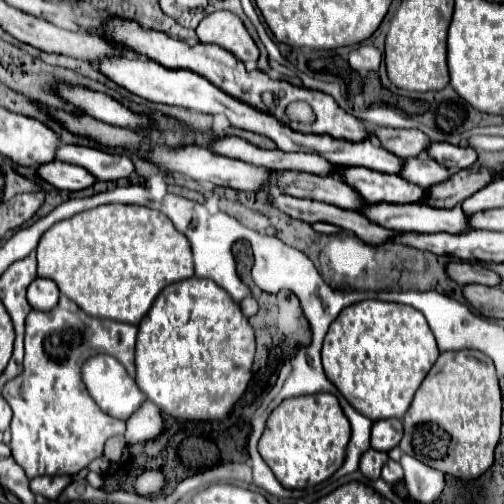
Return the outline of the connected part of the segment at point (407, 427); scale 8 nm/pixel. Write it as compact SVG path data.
M472 350L442 352L404 416L404 438L400 448L404 454L430 468L460 480L474 480L474 476L484 474L494 462L500 424L502 394L496 382L494 364L488 358L486 362L478 360Z

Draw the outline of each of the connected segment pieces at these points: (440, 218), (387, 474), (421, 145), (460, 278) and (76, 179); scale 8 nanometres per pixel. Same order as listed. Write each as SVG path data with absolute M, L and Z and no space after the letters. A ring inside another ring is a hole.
M366 204L362 214L378 222L390 230L406 230L406 232L466 232L470 230L468 214L460 204L454 208L432 208L428 204Z
M388 460L388 462L384 464L384 468L382 468L382 480L384 480L384 482L396 484L396 482L402 480L402 476L404 476L404 472L402 472L402 466L400 466L398 462Z
M380 128L372 132L374 138L380 140L380 144L390 150L392 154L408 160L412 156L418 156L420 152L428 150L428 136L420 130L394 130L394 128Z
M452 262L448 264L448 274L460 286L466 286L466 284L498 286L502 282L496 272L484 268L480 262Z
M60 160L42 164L38 168L38 174L40 174L40 178L44 178L46 182L50 182L52 186L56 186L60 190L82 190L82 188L88 188L98 182L96 178L92 178L92 174L88 170L68 164L68 162L60 162Z

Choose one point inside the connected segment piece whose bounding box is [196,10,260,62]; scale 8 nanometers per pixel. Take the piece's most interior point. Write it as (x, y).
(223, 28)

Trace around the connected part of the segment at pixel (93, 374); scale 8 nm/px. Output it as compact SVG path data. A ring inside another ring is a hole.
M98 354L98 356L92 356L90 360L86 360L82 366L82 378L84 378L84 384L90 392L90 396L94 398L94 402L102 408L102 412L106 412L114 418L128 420L146 402L146 396L136 386L136 380L130 378L126 368L108 354Z

